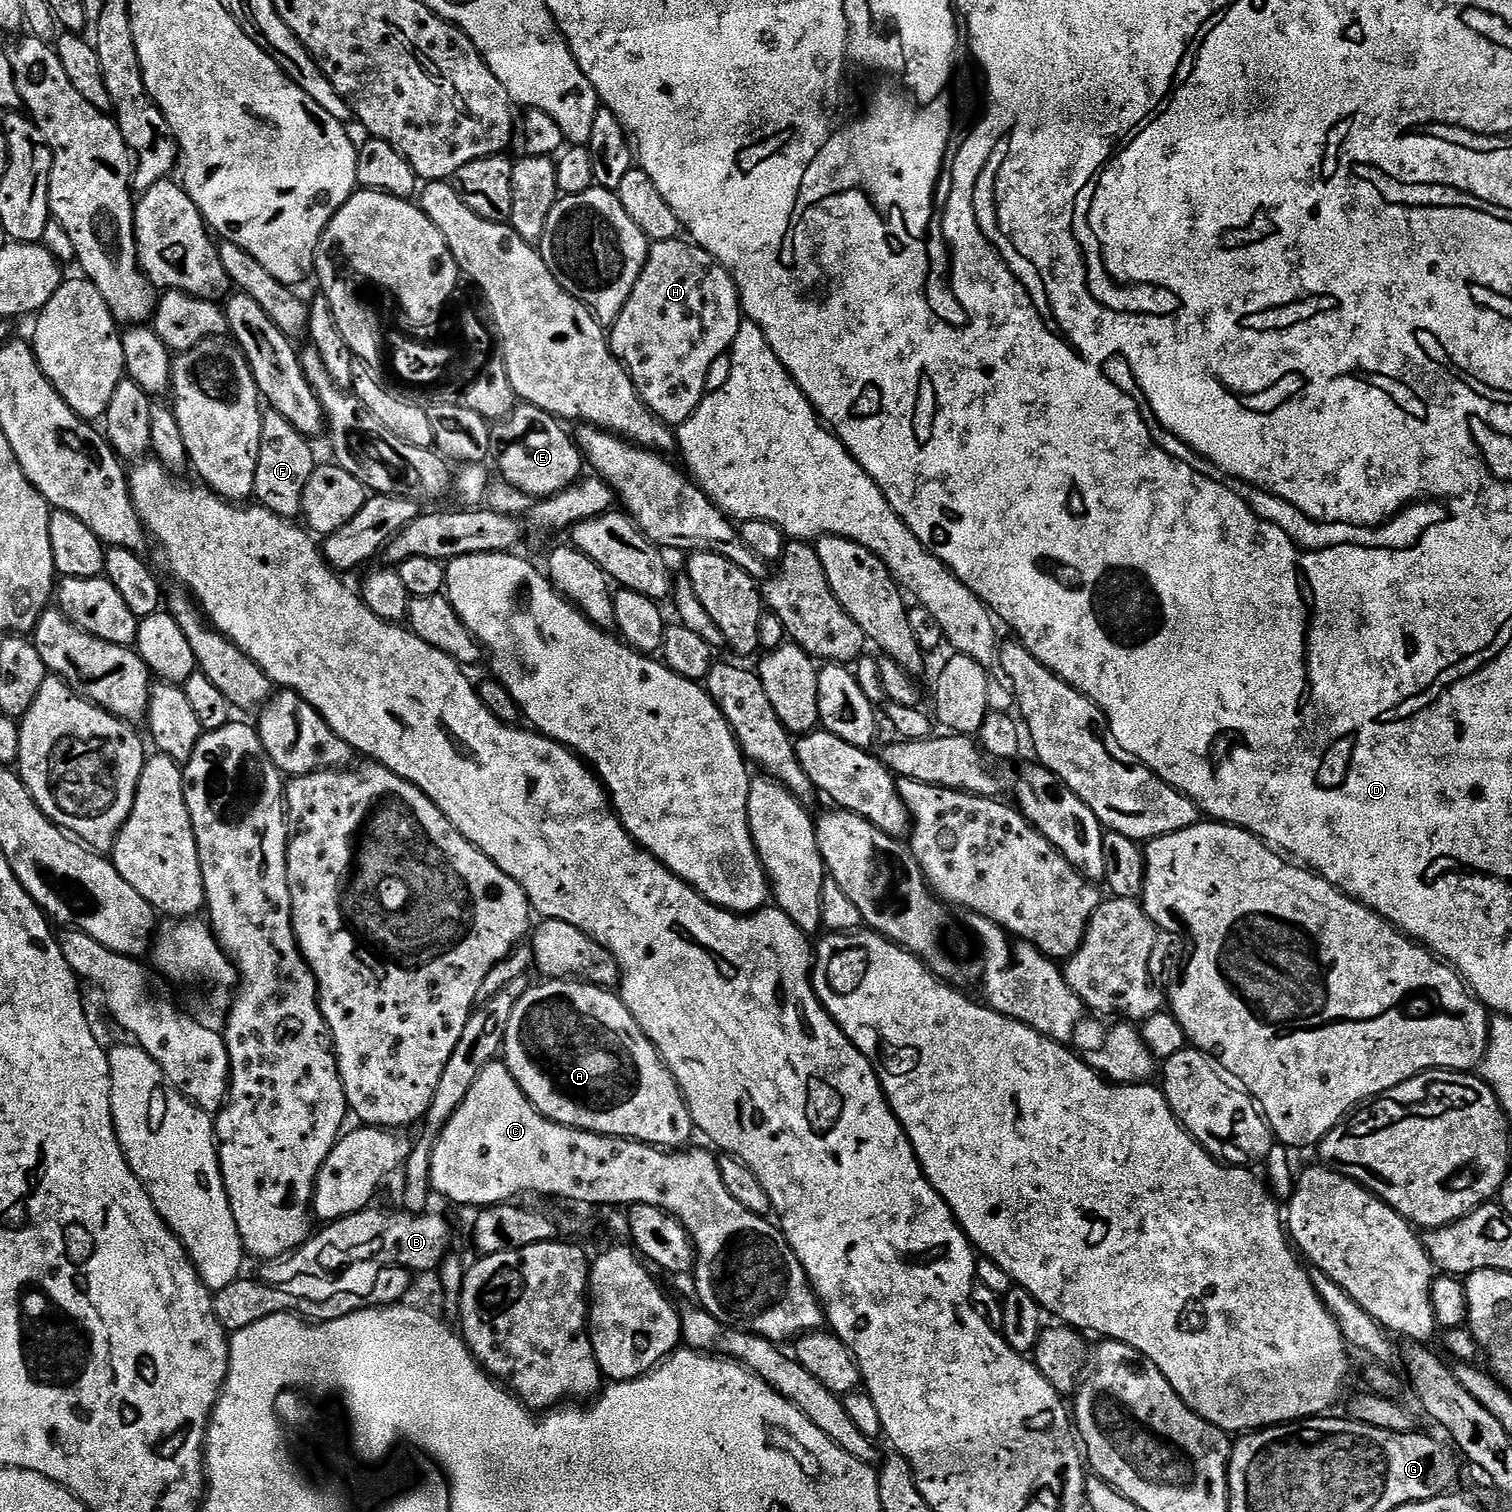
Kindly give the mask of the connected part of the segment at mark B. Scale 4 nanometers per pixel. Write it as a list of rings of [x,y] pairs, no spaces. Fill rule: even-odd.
[[[377,1206],[363,1208],[341,1220],[333,1220],[315,1233],[310,1240],[316,1260],[341,1260],[341,1265],[376,1260],[383,1266],[400,1265],[413,1273],[439,1268],[452,1247],[452,1228],[440,1216],[413,1214],[407,1210],[383,1212]]]

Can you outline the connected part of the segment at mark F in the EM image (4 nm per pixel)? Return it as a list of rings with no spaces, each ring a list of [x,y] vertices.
[[[271,410],[263,413],[262,438],[258,466],[254,474],[254,500],[259,507],[270,510],[284,520],[295,521],[304,511],[304,487],[310,474],[318,467],[309,437],[304,436],[282,414]]]

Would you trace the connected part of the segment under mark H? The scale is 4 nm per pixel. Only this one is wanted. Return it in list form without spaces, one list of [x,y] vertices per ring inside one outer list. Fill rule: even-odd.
[[[680,239],[657,240],[649,247],[642,274],[638,282],[634,282],[634,290],[626,306],[622,306],[622,314],[618,314],[616,323],[610,328],[613,354],[624,365],[645,406],[669,426],[686,422],[704,401],[706,374],[710,374],[714,358],[731,349],[742,319],[740,291],[732,281],[732,275],[705,248]]]

